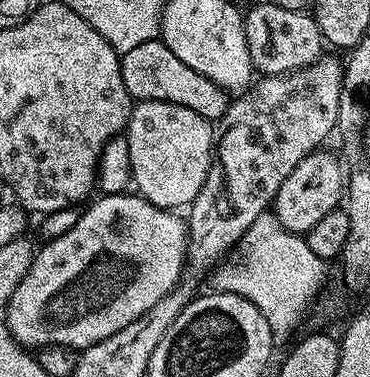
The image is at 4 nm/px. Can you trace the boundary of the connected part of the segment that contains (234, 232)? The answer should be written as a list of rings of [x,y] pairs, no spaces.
[[[321,56],[319,61],[293,73],[281,73],[279,77],[261,76],[251,86],[250,91],[237,96],[229,104],[224,117],[218,121],[218,140],[214,145],[214,172],[211,174],[210,183],[202,187],[202,191],[193,199],[186,213],[187,276],[202,276],[208,268],[211,270],[221,260],[219,257],[227,249],[235,250],[250,223],[254,223],[258,215],[269,212],[282,183],[286,183],[286,175],[290,175],[290,171],[294,171],[294,167],[298,167],[298,163],[302,163],[306,155],[317,152],[323,146],[320,144],[331,133],[333,136],[337,132],[338,99],[344,86],[344,66],[341,58],[328,56]]]

